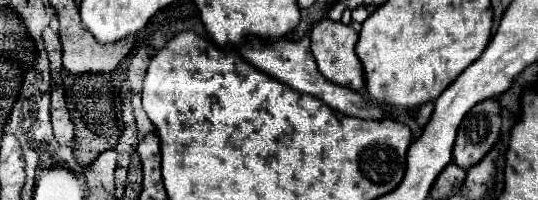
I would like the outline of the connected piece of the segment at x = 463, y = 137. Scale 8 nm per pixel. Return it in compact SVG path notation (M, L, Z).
M486 99L474 105L462 119L452 151L452 163L462 169L476 165L498 141L500 135L500 105Z

